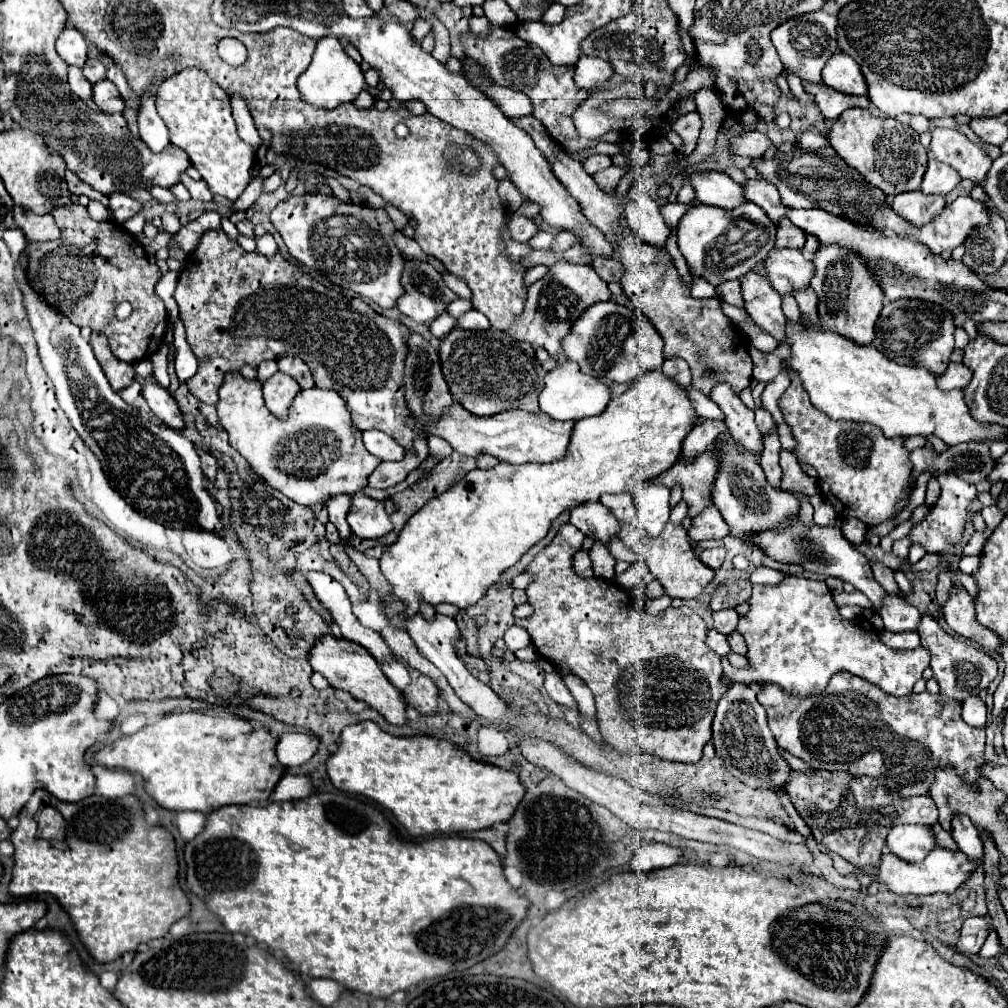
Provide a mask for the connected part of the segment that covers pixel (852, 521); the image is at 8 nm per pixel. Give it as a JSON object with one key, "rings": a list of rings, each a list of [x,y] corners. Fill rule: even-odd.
{"rings":[[[842,518],[842,534],[854,544],[860,546],[866,540],[866,526],[858,518]]]}

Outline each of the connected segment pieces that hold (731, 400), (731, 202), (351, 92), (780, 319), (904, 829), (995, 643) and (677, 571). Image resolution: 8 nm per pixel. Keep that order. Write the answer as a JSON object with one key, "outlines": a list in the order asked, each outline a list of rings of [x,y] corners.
{"outlines":[[[[720,382],[712,394],[710,400],[720,406],[720,410],[726,416],[726,426],[732,436],[732,440],[742,446],[746,452],[752,452],[754,456],[762,454],[764,440],[762,432],[754,424],[754,412],[748,410],[742,400],[732,392],[732,388],[724,382]]],[[[714,170],[692,172],[688,176],[688,180],[692,182],[696,200],[702,202],[702,204],[710,204],[710,206],[720,206],[720,208],[732,210],[732,208],[740,206],[746,200],[744,192],[742,192],[742,186],[732,182],[722,172],[714,172]]],[[[332,36],[318,40],[310,66],[298,78],[300,96],[304,98],[304,102],[318,108],[336,108],[340,104],[352,102],[364,88],[366,88],[366,82],[360,66],[344,52],[338,38],[332,38]]],[[[750,270],[740,280],[740,290],[744,298],[744,308],[754,324],[772,334],[776,340],[782,340],[786,316],[780,308],[780,294],[772,290],[768,278],[760,276],[756,270]]],[[[894,826],[888,834],[888,850],[906,862],[920,862],[936,848],[934,834],[928,826]]],[[[954,586],[948,592],[948,600],[942,606],[942,612],[946,624],[956,634],[978,642],[988,652],[998,652],[1000,638],[976,622],[974,598],[968,594],[968,590],[964,590],[964,586]]],[[[622,522],[618,536],[626,548],[630,548],[636,556],[640,556],[648,564],[650,572],[654,574],[656,580],[660,580],[660,584],[664,586],[664,590],[670,598],[682,598],[682,600],[696,598],[714,578],[714,572],[708,566],[704,566],[700,562],[700,558],[692,552],[688,534],[682,526],[674,526],[672,522],[668,522],[668,526],[660,532],[660,536],[652,538],[644,530]]]]}

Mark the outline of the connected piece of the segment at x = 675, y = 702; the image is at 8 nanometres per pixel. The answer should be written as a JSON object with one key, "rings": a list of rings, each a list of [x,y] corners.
{"rings":[[[564,524],[552,544],[536,554],[528,566],[528,572],[534,574],[534,582],[526,588],[528,604],[534,608],[534,614],[516,620],[516,626],[528,630],[532,644],[542,658],[550,660],[554,666],[570,666],[572,674],[586,682],[596,700],[598,722],[608,720],[608,736],[614,736],[614,748],[628,754],[634,754],[636,748],[640,748],[672,762],[700,760],[704,744],[712,738],[716,704],[728,692],[720,678],[720,656],[704,642],[708,632],[704,620],[688,606],[670,606],[662,614],[650,616],[642,612],[640,602],[618,584],[602,578],[580,578],[572,568],[572,554],[582,548],[582,542],[584,534],[576,526]]]}

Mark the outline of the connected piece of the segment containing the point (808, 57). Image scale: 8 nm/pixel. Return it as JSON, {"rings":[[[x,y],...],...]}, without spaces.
{"rings":[[[822,10],[818,12],[808,12],[802,16],[796,16],[788,22],[784,22],[782,26],[778,26],[776,30],[772,30],[772,44],[778,50],[778,56],[782,60],[782,64],[792,70],[798,78],[820,84],[820,70],[824,68],[826,60],[838,52],[838,44],[836,44],[836,16],[830,16]]]}

